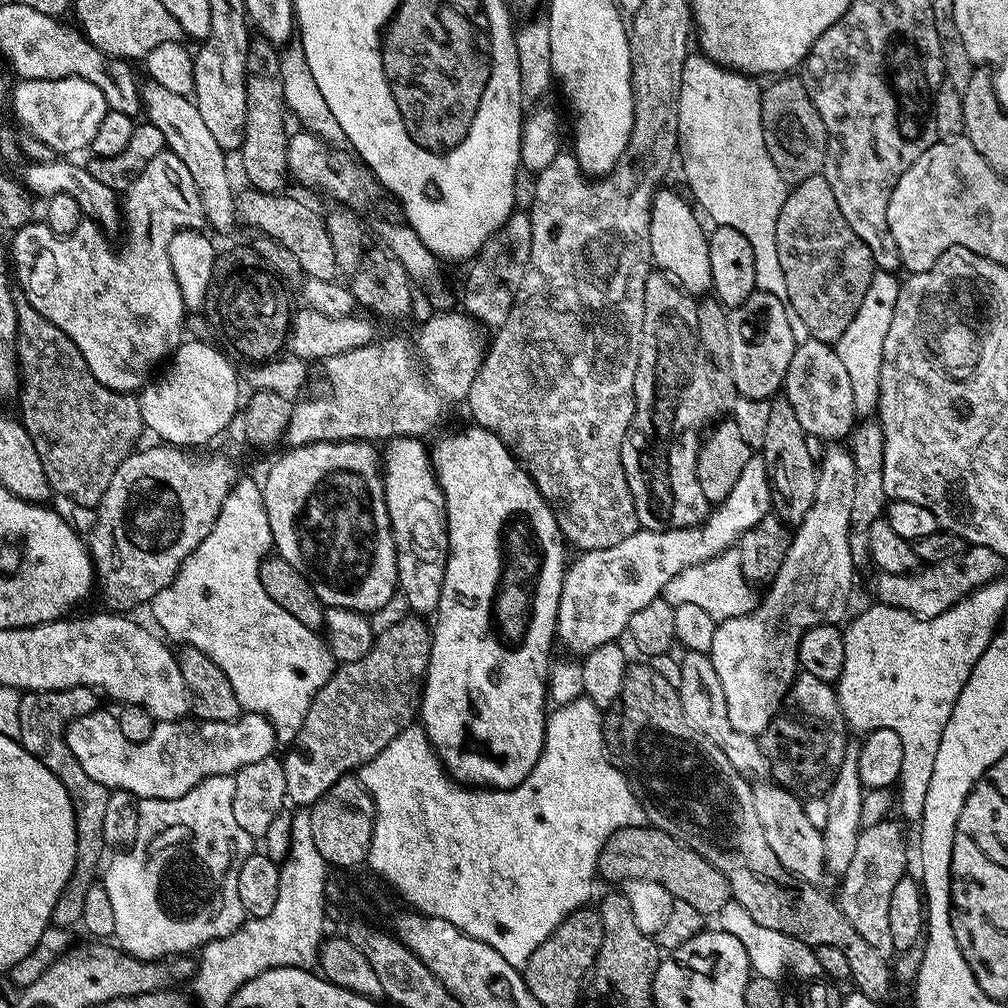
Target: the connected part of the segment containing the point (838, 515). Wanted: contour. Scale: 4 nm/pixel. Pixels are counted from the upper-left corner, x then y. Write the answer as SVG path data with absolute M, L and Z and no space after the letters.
M828 446L823 449L823 456L818 460L814 502L804 515L804 521L795 525L788 541L786 558L776 577L767 585L768 593L765 596L763 593L756 609L750 614L721 620L714 630L714 642L710 645L708 657L714 662L714 671L722 682L722 694L726 694L726 704L732 704L732 696L744 696L744 717L749 721L753 717L756 719L756 716L767 721L773 714L781 711L788 693L792 690L792 682L798 675L798 646L802 634L806 634L806 630L814 626L839 625L849 615L848 599L852 596L854 569L850 558L848 531L854 495L855 462L851 451L847 447L840 447L844 446Z

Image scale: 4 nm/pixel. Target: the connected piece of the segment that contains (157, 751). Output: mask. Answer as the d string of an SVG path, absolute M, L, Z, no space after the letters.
M94 710L69 723L64 737L70 754L78 758L82 770L102 782L110 790L128 791L140 800L169 800L182 798L198 782L211 776L230 776L250 762L262 762L262 758L277 751L276 731L265 716L244 712L237 720L210 722L185 718L157 723L146 742L135 744L122 738L113 713Z

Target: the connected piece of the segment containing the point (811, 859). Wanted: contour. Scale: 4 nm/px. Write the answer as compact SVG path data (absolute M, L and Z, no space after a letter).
M775 781L756 782L752 787L754 810L766 832L766 842L786 869L811 884L819 885L826 878L825 842L821 827L808 816L801 802L791 789Z

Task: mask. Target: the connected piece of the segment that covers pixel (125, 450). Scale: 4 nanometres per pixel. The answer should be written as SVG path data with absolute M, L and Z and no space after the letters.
M22 294L16 296L16 313L16 362L21 383L18 419L38 450L53 493L95 509L110 486L110 478L114 478L114 470L137 447L136 439L145 435L137 397L102 386L90 374L82 350L54 322L42 318Z

